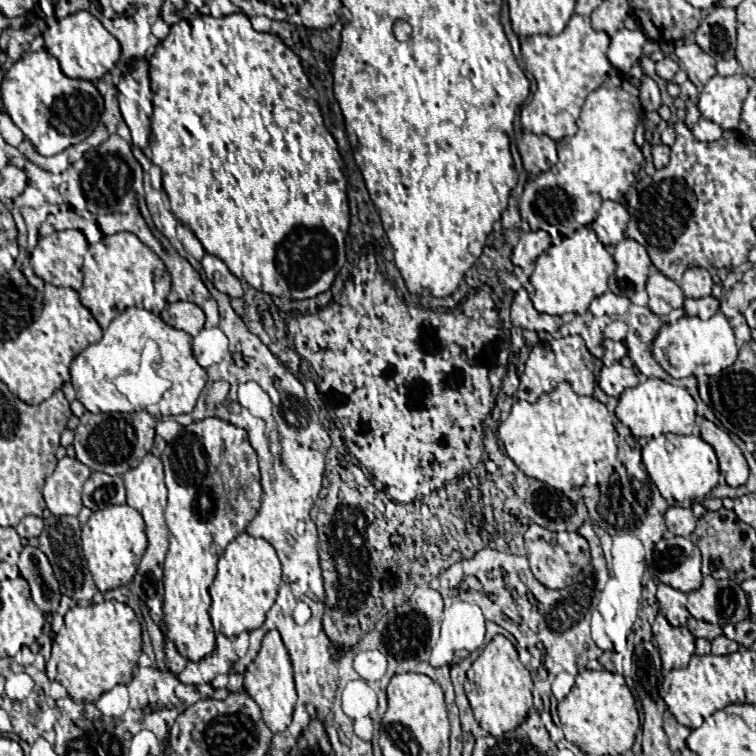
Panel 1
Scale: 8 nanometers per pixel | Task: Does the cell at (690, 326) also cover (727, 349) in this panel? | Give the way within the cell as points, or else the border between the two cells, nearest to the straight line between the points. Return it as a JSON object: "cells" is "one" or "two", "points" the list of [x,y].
{"cells":"one","points":[[700,333]]}

